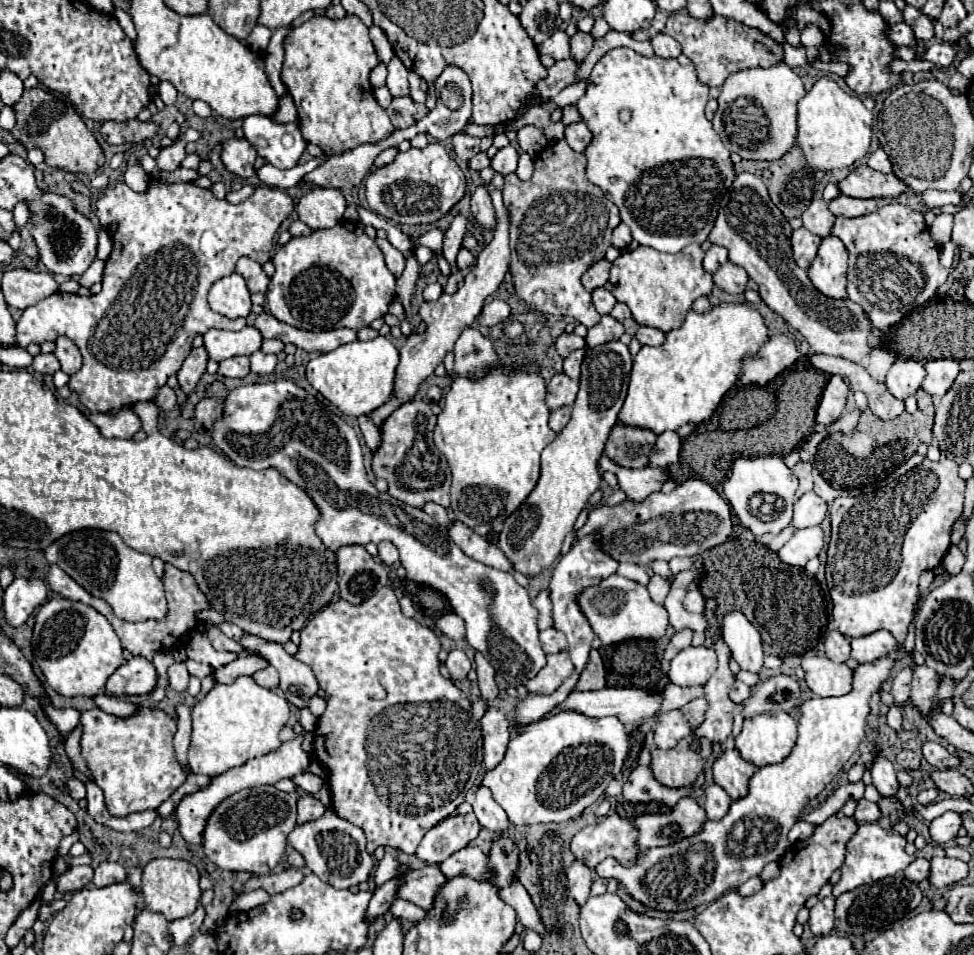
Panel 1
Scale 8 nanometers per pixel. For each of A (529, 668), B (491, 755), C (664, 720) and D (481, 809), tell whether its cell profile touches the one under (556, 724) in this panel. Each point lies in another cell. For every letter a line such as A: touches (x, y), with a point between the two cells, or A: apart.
A: apart
B: touches (503, 756)
C: apart
D: touches (496, 801)

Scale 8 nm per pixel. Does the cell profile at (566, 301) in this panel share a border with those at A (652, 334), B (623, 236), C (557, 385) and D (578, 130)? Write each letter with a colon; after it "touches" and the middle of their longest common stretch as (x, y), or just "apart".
A: apart
B: touches (612, 231)
C: apart
D: touches (571, 147)

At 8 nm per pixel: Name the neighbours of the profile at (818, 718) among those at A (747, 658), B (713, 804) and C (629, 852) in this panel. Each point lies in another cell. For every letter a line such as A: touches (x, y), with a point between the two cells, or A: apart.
A: apart
B: touches (723, 816)
C: touches (617, 860)

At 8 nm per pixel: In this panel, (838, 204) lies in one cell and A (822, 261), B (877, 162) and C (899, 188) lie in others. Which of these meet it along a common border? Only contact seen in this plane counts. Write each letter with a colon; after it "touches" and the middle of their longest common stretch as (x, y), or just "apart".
A: apart
B: apart
C: touches (860, 197)

